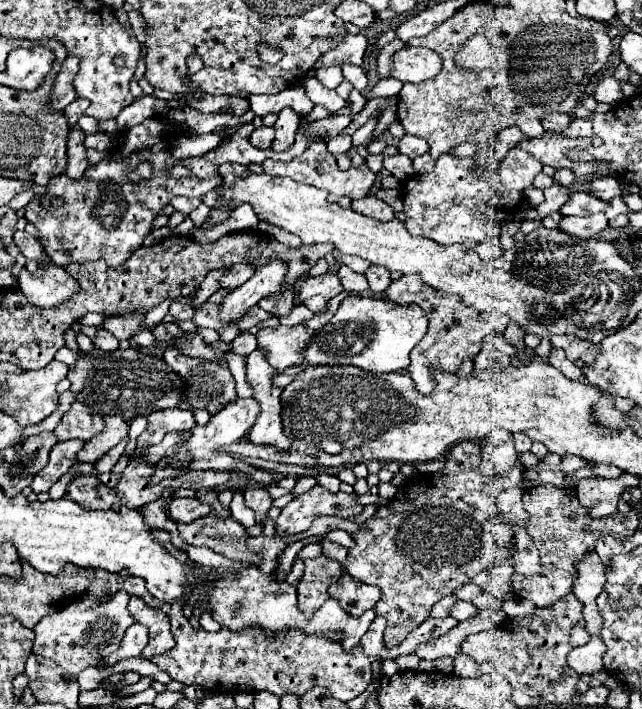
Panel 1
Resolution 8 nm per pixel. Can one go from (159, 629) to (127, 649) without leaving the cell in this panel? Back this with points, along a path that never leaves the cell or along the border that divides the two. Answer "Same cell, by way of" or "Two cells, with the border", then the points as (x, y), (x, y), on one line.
Two cells, with the border (135, 623), (140, 623), (141, 625), (144, 625), (147, 628), (147, 631), (149, 631), (149, 640), (147, 646), (141, 651), (140, 657)

